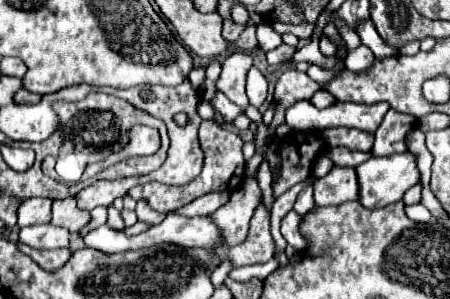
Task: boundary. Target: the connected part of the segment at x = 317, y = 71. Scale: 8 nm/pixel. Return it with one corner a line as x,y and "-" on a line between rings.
339,61
331,70
322,70
316,65
310,65
306,73
311,79
317,81
323,87
323,85
326,85
333,77
337,77
341,69
343,69
343,63

